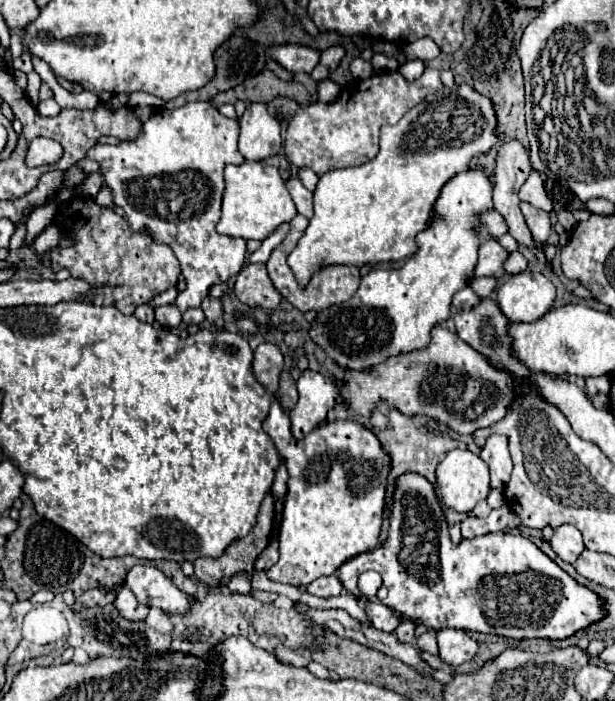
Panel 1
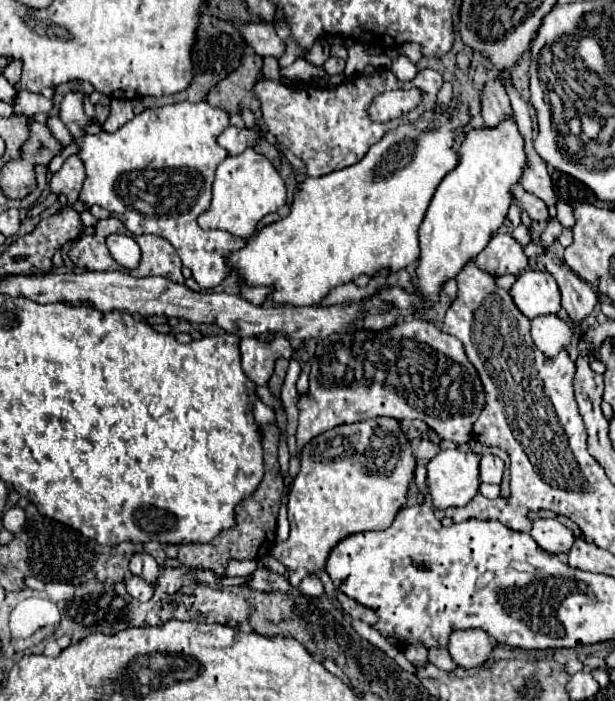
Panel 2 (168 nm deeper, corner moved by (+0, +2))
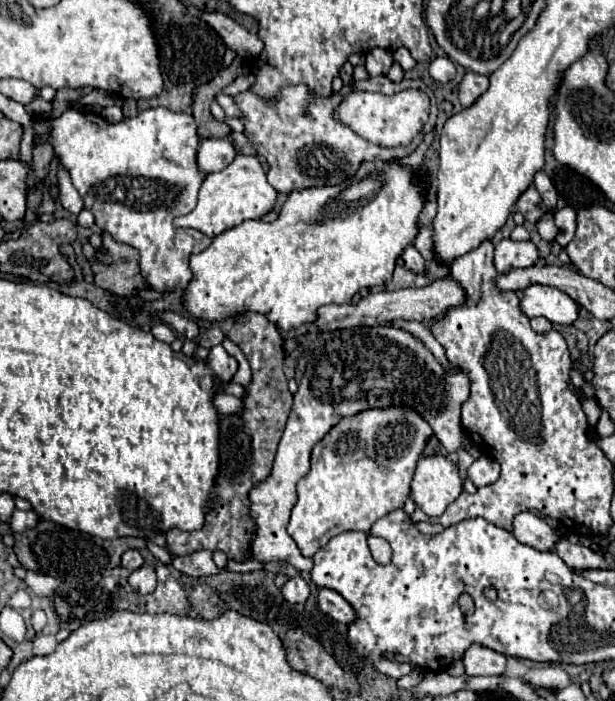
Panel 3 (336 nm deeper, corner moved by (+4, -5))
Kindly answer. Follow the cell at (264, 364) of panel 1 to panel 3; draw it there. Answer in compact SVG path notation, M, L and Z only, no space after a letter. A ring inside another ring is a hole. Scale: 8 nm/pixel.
M235 350L235 360L239 362L239 370L233 376L233 382L241 384L241 386L251 384L251 368L249 368L249 362L247 362L247 358L245 358L245 354L241 350Z

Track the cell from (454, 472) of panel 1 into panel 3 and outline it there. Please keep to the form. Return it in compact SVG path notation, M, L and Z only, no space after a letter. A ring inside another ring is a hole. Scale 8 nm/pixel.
M429 456L417 462L411 482L411 496L427 516L441 516L463 492L459 468L445 456Z

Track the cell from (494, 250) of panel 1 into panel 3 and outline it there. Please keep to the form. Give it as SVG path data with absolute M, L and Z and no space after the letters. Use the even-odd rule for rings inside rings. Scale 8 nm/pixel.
M503 238L495 244L495 258L493 264L499 274L515 270L515 268L529 268L537 260L537 248L533 242L515 242L511 238Z

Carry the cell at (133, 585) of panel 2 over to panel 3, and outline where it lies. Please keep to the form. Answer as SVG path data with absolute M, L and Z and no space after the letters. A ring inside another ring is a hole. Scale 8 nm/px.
M147 564L141 566L139 570L131 572L131 576L127 580L129 580L131 588L135 588L135 592L139 592L139 594L153 592L155 590L155 584L157 584L155 570L153 570L153 566L147 566Z

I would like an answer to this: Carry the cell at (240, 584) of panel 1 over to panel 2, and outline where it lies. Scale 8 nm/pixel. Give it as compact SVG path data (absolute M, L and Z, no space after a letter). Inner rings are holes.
M231 559L227 563L227 577L245 577L247 573L253 573L257 569L257 563L253 559L245 559L245 561L239 561L239 559Z

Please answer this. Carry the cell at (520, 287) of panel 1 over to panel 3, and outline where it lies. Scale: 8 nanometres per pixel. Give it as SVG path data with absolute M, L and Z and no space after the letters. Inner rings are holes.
M531 284L523 290L519 308L527 318L543 316L553 324L573 324L579 306L559 288Z

